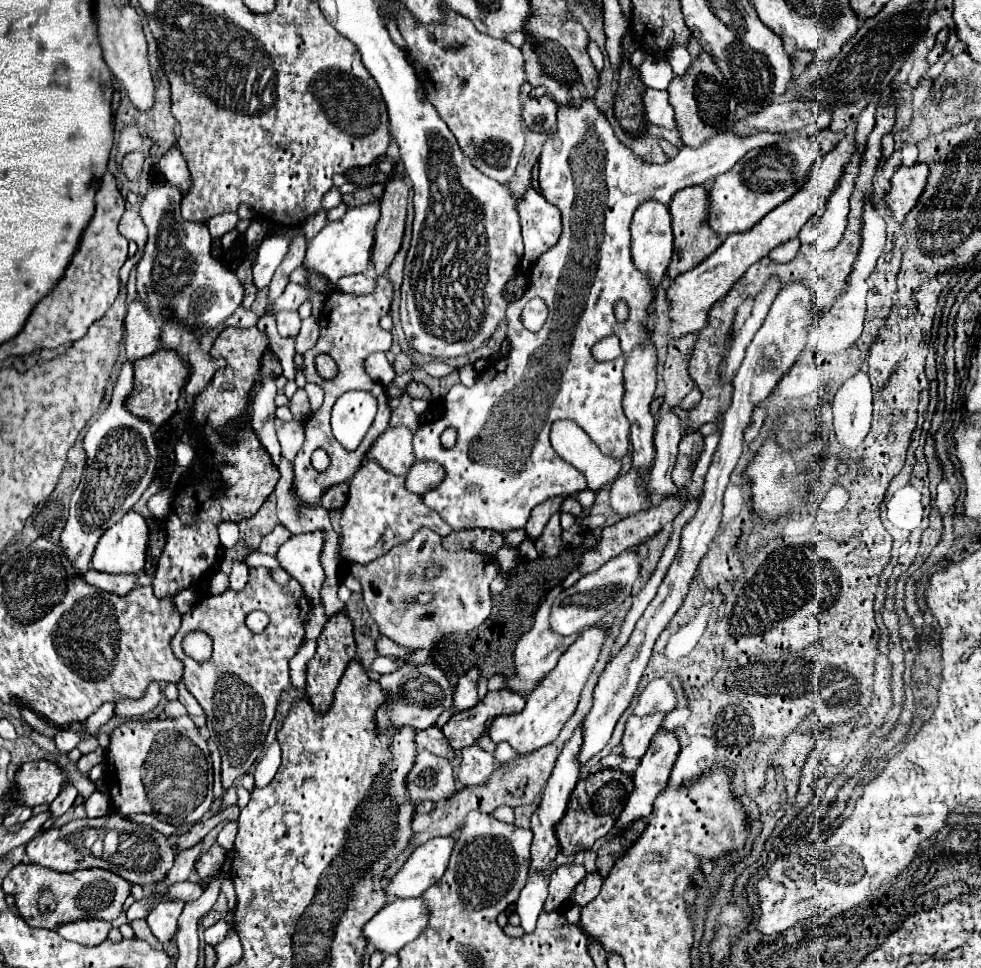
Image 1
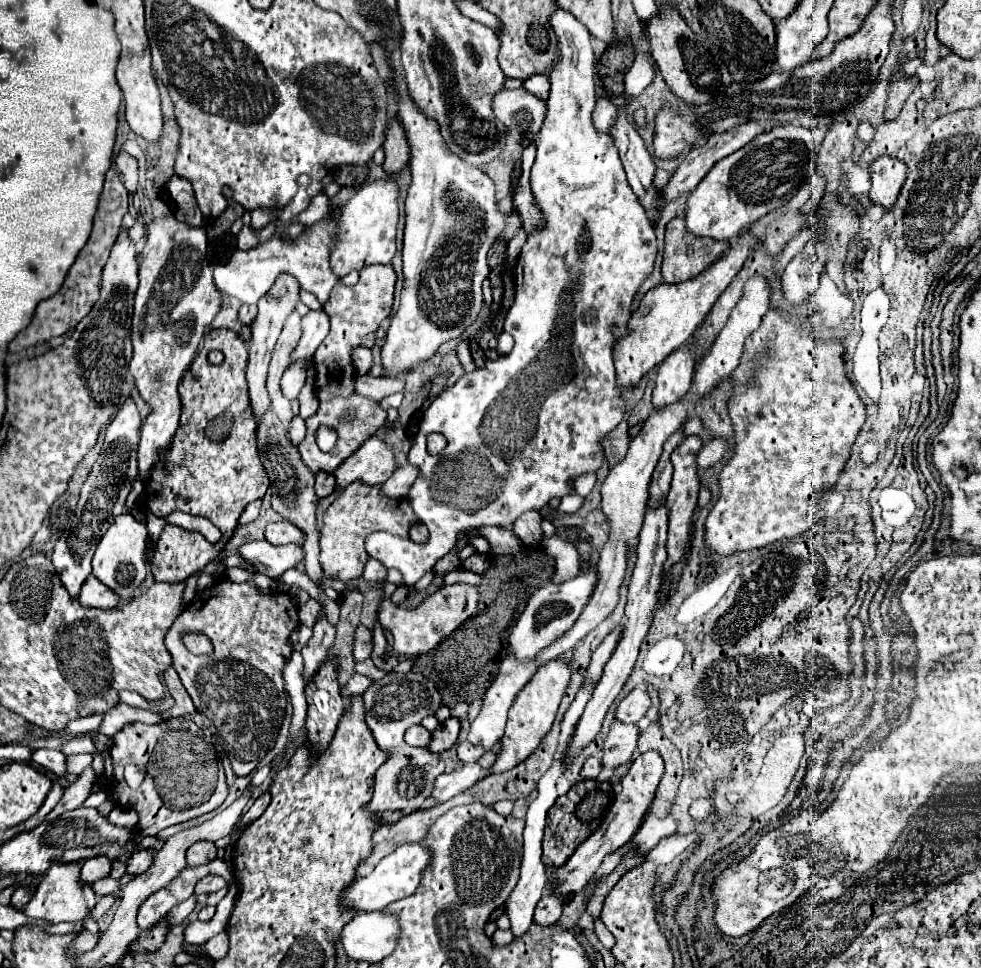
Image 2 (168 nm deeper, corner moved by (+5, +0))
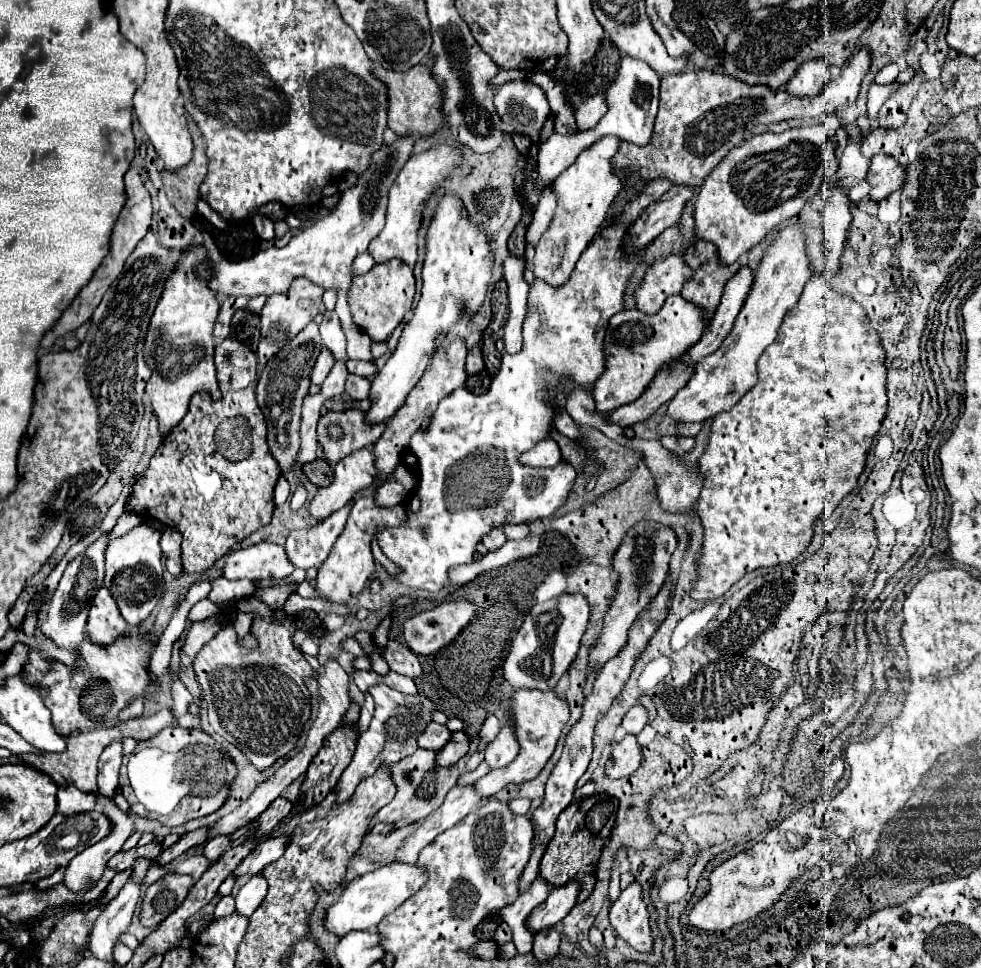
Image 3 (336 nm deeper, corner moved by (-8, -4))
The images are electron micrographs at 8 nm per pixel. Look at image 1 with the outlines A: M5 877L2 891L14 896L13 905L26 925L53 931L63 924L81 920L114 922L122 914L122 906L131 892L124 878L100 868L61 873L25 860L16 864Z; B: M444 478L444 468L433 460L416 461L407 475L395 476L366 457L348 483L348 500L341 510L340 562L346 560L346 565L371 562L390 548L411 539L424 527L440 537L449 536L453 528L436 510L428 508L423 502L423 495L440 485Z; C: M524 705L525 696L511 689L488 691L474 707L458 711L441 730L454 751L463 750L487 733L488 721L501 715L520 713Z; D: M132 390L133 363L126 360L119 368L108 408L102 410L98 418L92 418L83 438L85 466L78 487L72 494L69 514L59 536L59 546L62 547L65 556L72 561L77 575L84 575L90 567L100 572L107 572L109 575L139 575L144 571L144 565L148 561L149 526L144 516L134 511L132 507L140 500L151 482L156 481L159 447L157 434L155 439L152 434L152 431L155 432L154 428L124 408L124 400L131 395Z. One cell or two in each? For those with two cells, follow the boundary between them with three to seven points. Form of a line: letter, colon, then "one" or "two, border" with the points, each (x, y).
A: one
B: two, border (405, 476), (404, 486), (409, 491), (422, 495)
C: one
D: two, border (131, 509), (99, 536), (90, 559), (91, 566)

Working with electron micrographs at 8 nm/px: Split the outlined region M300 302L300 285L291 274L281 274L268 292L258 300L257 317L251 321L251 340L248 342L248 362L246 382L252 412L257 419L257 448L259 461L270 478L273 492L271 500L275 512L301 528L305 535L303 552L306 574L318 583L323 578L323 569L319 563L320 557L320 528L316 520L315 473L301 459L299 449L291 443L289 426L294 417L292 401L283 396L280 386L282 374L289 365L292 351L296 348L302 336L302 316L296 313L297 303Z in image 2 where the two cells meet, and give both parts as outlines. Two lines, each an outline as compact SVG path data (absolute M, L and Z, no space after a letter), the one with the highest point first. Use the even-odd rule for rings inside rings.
M281 274L275 279L275 283L268 292L258 300L257 317L251 321L251 340L248 342L248 362L246 368L246 382L248 395L252 406L252 412L256 419L262 419L265 412L271 408L271 397L266 388L266 378L271 361L273 349L281 335L285 320L291 313L296 311L297 303L300 302L300 285L291 274Z
M296 312L291 313L286 318L281 335L275 344L275 349L273 349L266 378L267 392L271 397L271 408L265 412L262 419L257 420L256 435L259 461L263 464L263 468L265 468L270 478L270 487L273 492L271 500L272 508L283 519L292 522L292 524L295 524L295 527L303 530L305 537L302 547L306 574L313 582L319 584L324 574L319 563L320 528L318 528L316 520L315 504L318 496L314 488L315 473L305 465L303 459L301 459L299 449L291 443L289 426L294 417L291 407L292 401L289 401L288 398L283 396L280 386L282 374L285 373L289 365L292 351L296 348L296 344L298 344L302 336L301 320L302 316Z

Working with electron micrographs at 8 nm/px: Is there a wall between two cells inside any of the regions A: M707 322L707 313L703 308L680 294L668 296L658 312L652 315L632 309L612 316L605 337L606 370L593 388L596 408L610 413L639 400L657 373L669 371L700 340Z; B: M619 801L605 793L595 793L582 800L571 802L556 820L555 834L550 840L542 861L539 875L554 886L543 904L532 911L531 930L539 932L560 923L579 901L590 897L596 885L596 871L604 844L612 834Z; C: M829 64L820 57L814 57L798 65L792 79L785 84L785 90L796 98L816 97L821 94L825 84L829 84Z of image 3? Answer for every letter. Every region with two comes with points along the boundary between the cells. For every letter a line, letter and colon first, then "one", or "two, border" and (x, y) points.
A: one
B: two, border (555, 887), (575, 879), (580, 884), (576, 899), (578, 901)
C: one

